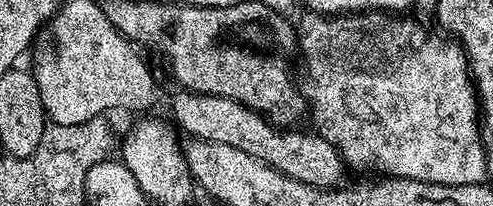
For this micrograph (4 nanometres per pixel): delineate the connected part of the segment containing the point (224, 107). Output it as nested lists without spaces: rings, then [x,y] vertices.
[[[179,91],[171,109],[175,112],[174,124],[182,132],[184,129],[188,138],[239,147],[246,154],[253,155],[264,164],[271,165],[272,168],[284,173],[289,179],[309,183],[318,189],[338,186],[344,180],[343,158],[328,141],[321,139],[314,131],[298,133],[298,128],[295,127],[276,127],[263,114],[231,99],[208,93]]]

